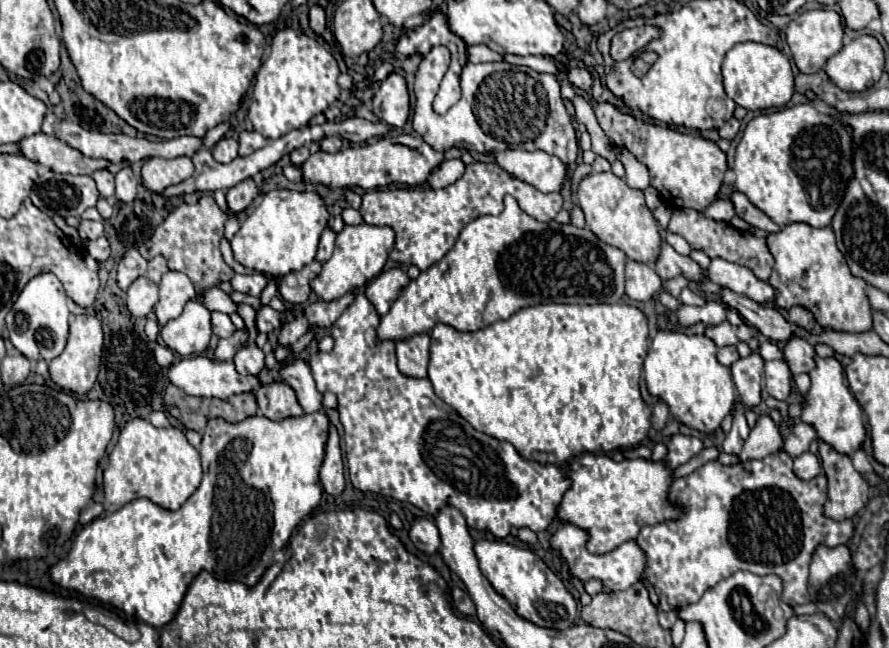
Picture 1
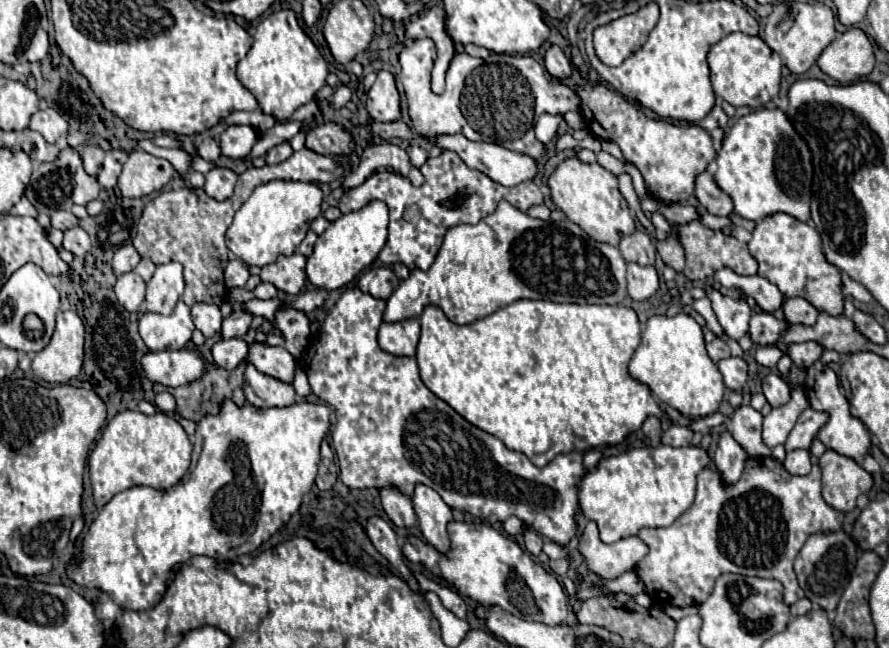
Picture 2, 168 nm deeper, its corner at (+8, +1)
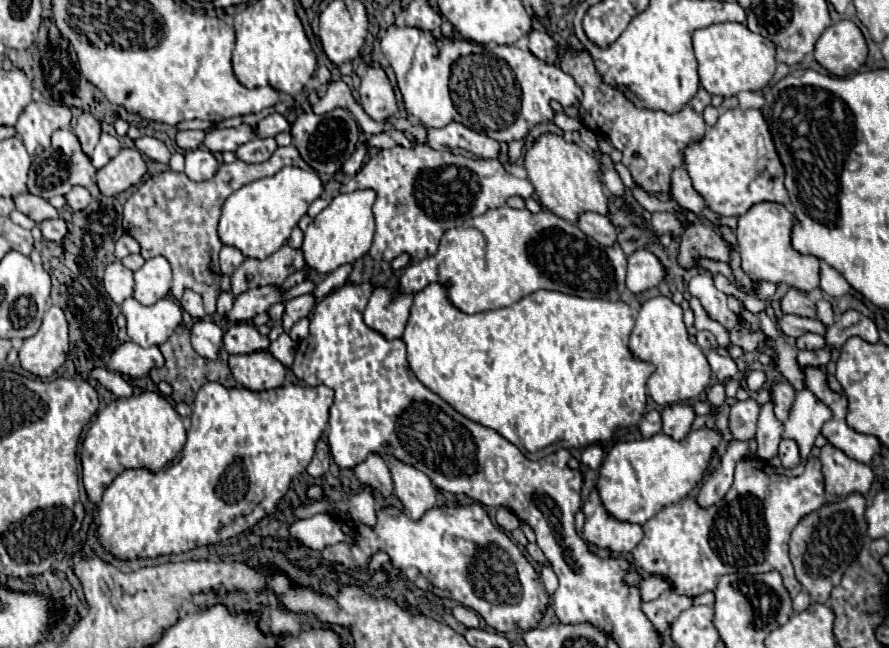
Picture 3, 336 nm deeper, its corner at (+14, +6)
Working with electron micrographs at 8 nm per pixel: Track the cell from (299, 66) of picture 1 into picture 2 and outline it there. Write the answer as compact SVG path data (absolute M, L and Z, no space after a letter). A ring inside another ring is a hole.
M281 9L269 13L255 27L253 45L239 61L237 77L255 95L263 113L269 113L279 121L287 121L299 105L309 103L325 85L327 63L313 41L299 27L295 13L291 9Z

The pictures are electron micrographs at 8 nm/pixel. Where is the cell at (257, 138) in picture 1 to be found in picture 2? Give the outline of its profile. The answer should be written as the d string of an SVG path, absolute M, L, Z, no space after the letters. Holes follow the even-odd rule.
M232 125L222 133L219 145L225 157L245 159L258 139L258 133L247 125Z

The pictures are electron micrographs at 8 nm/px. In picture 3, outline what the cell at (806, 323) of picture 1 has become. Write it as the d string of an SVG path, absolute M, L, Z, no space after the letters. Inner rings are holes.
M791 288L781 300L783 314L797 314L805 318L815 318L815 304L809 300L807 294Z

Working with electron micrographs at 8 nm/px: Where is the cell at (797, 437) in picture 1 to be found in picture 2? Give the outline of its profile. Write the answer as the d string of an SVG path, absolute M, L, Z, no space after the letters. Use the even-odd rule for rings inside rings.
M807 407L807 409L799 415L795 427L791 429L791 433L789 433L787 441L785 441L785 449L787 449L787 451L793 451L793 449L807 449L807 451L809 451L813 439L817 437L819 429L821 429L825 423L827 423L827 413L815 411L815 409L811 409L811 407Z

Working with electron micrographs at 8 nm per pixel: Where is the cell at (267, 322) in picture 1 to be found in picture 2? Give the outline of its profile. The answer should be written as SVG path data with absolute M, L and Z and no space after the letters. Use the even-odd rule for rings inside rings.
M289 307L287 311L281 309L275 315L275 327L281 329L283 337L287 339L287 351L299 359L301 353L307 347L307 337L309 337L309 317L307 313Z

